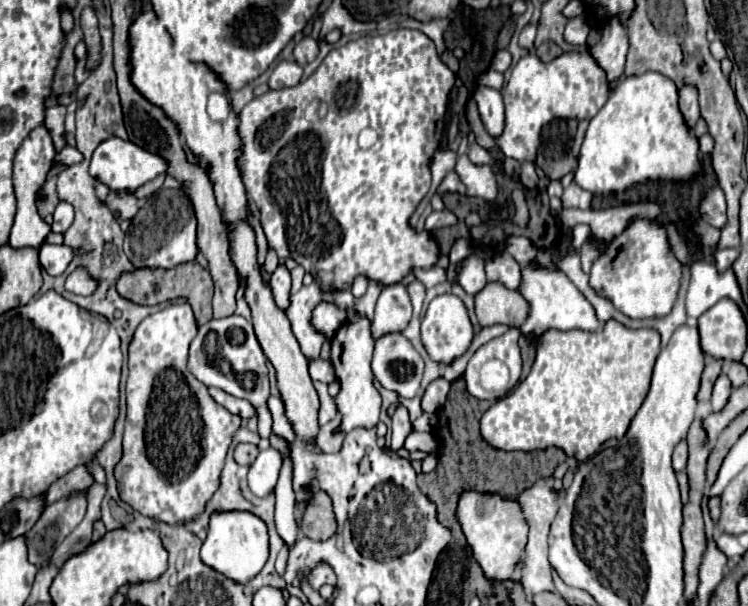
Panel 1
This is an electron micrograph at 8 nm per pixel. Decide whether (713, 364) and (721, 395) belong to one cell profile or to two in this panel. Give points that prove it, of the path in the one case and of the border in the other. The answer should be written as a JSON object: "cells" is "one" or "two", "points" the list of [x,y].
{"cells":"two","points":[[709,405],[710,399],[712,398],[712,391],[715,382],[717,381],[717,378],[719,378],[719,376],[723,372],[725,372]]}

